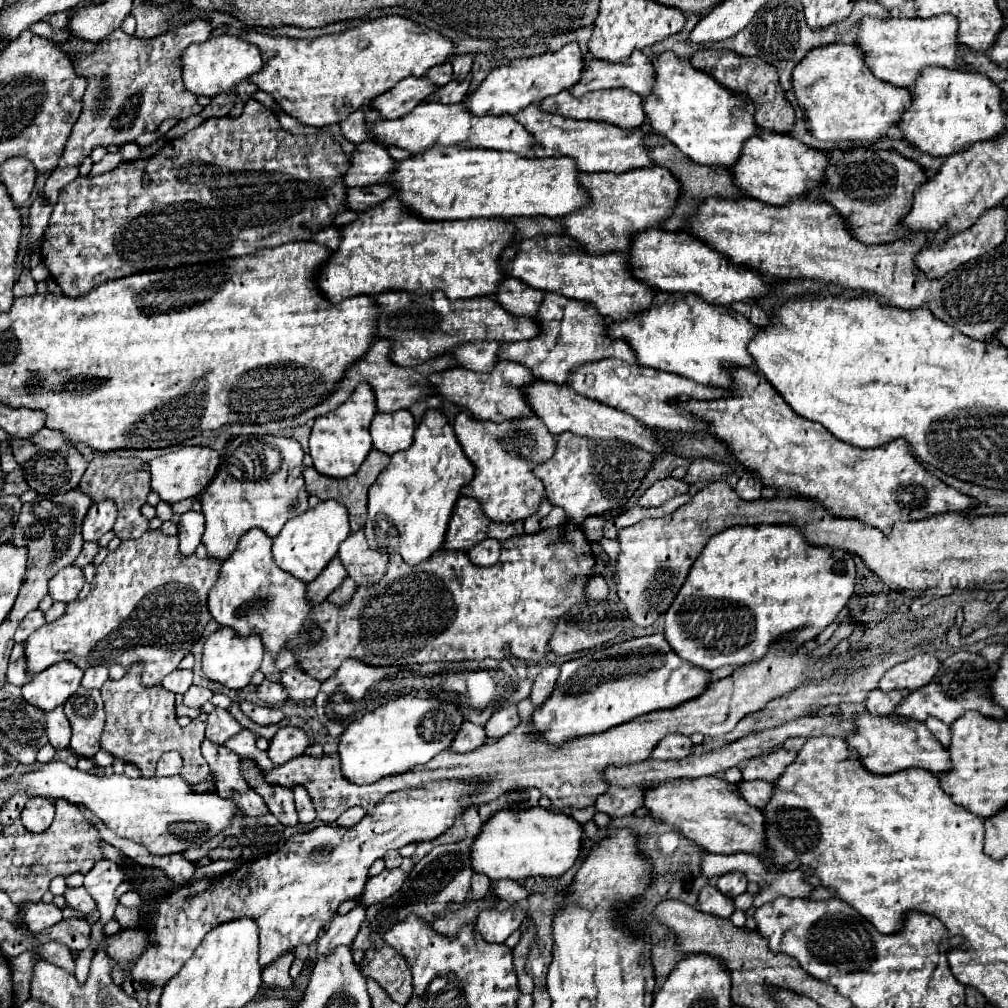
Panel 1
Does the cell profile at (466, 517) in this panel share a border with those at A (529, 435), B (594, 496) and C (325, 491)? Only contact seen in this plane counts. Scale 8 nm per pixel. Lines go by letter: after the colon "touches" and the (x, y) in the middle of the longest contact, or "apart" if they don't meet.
A: touches (481, 504)
B: apart
C: apart

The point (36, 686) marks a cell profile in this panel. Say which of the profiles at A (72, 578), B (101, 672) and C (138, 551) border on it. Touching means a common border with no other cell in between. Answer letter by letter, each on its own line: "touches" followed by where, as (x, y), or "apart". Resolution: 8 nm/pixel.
A: apart
B: touches (81, 677)
C: touches (58, 662)

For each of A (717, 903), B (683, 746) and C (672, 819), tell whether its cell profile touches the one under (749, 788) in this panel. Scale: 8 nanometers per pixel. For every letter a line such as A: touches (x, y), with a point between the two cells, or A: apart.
A: apart
B: apart
C: touches (745, 799)

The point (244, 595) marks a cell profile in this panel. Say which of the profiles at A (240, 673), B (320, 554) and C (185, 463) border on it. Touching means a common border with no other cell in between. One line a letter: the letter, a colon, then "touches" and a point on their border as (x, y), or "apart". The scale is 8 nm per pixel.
A: touches (246, 636)
B: touches (282, 568)
C: apart

